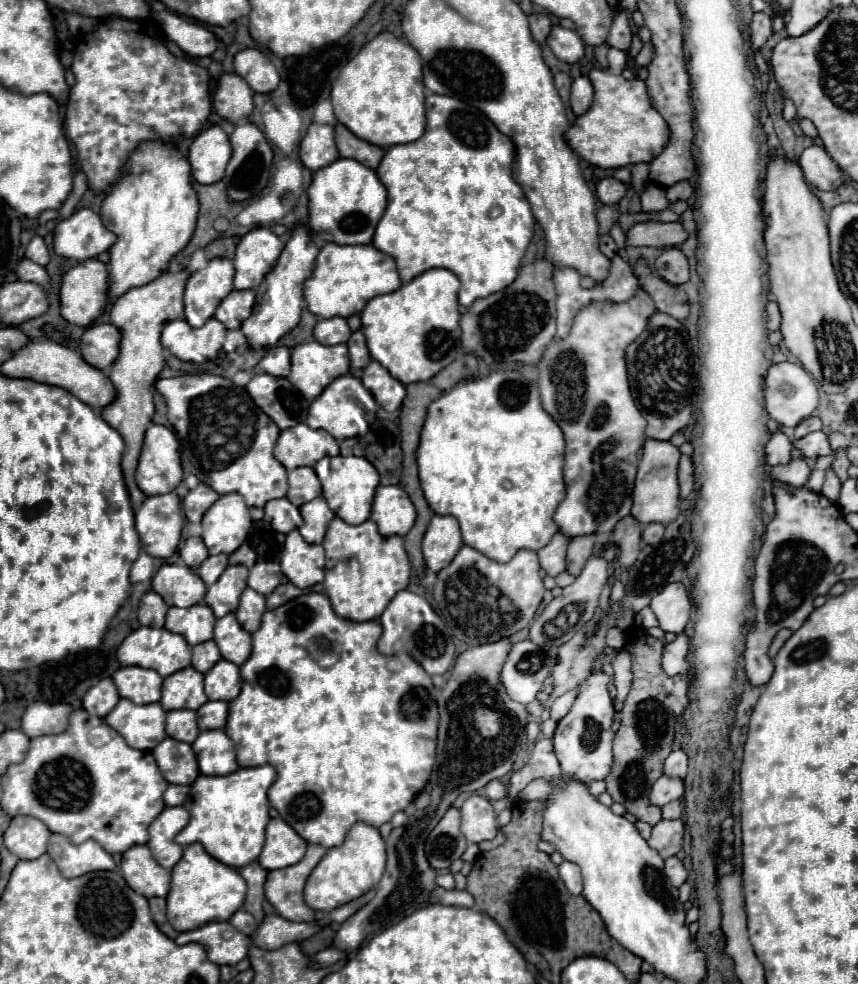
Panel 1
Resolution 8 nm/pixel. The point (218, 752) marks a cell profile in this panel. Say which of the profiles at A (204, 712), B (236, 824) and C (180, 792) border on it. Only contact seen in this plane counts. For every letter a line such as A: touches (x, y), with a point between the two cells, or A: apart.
A: touches (212, 728)
B: touches (220, 774)
C: apart

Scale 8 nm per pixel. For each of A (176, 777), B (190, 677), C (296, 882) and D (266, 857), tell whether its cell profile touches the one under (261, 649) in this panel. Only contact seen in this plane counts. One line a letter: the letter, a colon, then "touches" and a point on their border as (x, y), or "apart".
A: apart
B: apart
C: touches (317, 844)
D: touches (294, 829)

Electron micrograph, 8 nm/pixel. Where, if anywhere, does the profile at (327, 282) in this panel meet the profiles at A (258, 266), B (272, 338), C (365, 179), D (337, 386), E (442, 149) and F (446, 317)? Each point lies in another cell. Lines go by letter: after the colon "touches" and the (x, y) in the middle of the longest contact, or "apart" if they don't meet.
A: apart
B: touches (309, 278)
C: touches (348, 244)
D: apart
E: touches (392, 257)
F: touches (379, 295)

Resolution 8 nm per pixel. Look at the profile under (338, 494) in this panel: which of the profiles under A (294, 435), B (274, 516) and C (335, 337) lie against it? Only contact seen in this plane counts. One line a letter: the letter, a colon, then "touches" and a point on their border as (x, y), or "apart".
A: touches (319, 460)
B: apart
C: apart

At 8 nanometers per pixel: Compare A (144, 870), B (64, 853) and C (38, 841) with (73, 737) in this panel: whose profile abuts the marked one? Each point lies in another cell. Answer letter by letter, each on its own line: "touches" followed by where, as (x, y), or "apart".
A: touches (132, 846)
B: touches (85, 840)
C: touches (35, 818)

